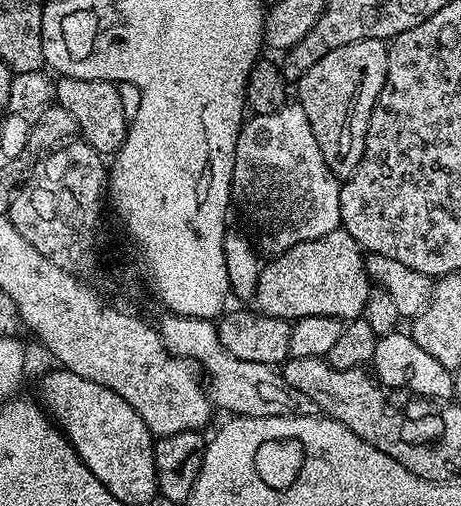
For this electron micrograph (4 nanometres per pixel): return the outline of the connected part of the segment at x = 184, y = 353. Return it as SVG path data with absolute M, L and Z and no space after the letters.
M165 315L159 324L159 332L163 343L176 357L185 357L204 370L207 374L209 400L218 410L226 409L226 414L238 417L318 416L317 405L307 399L303 391L295 391L295 387L286 383L284 376L279 375L274 366L241 362L235 355L231 355L227 347L219 343L217 326L212 320Z

